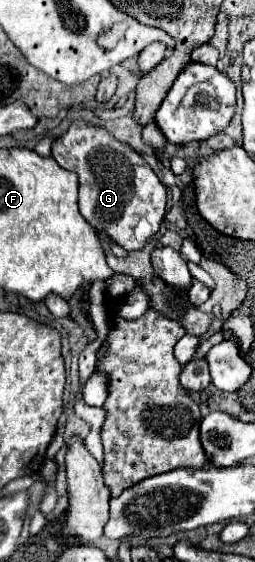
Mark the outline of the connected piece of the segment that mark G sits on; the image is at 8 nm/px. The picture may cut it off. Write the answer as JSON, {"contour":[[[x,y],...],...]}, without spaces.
{"contour":[[[75,120],[65,136],[53,142],[55,162],[79,176],[79,212],[95,228],[125,250],[141,250],[165,220],[167,190],[149,164],[107,130]]]}

